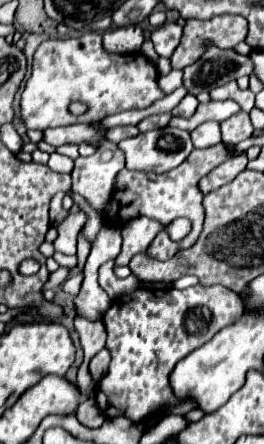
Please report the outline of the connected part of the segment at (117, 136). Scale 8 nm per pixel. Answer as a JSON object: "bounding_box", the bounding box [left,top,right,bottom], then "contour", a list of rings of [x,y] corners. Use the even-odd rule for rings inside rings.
{"bounding_box":[107,127,139,143],"contour":[[[111,127],[111,131],[107,131],[107,139],[109,141],[113,141],[113,143],[119,143],[119,141],[123,141],[123,139],[127,139],[127,137],[135,137],[139,131],[137,131],[137,127]]]}

